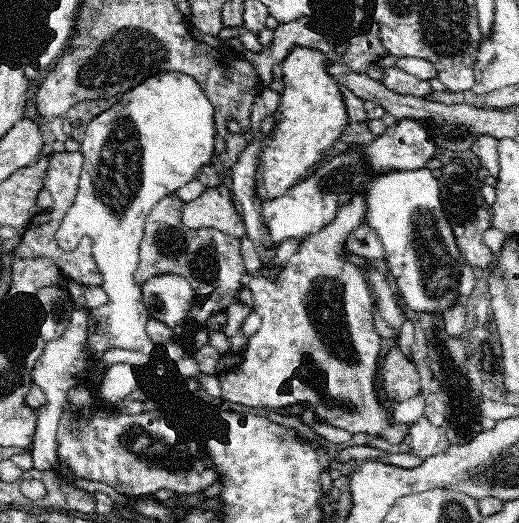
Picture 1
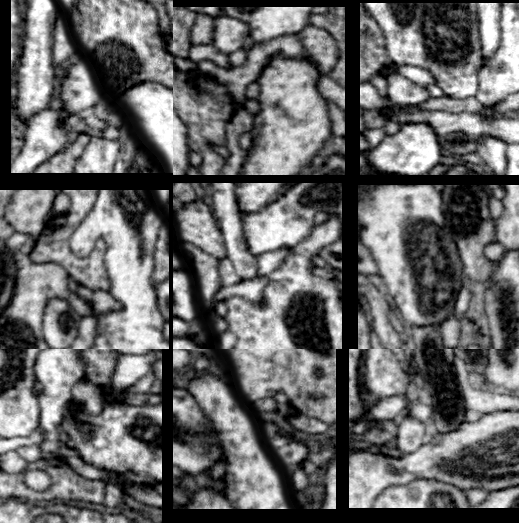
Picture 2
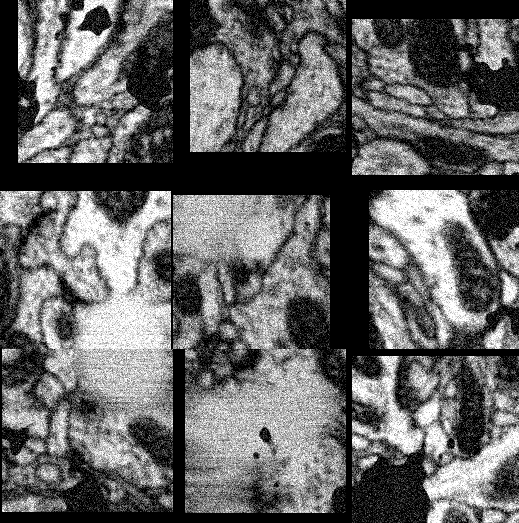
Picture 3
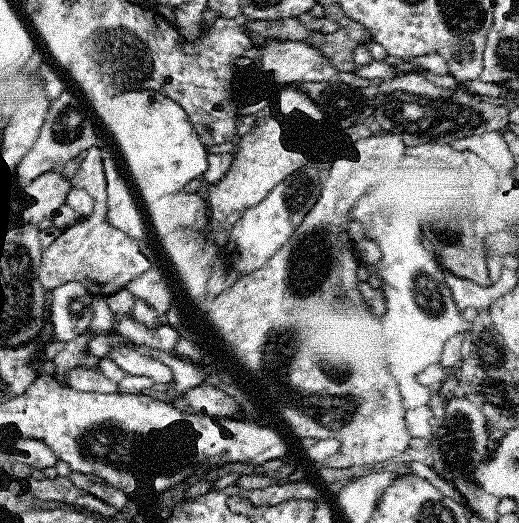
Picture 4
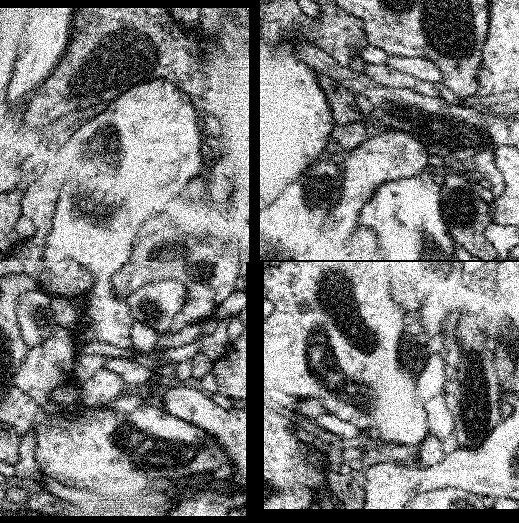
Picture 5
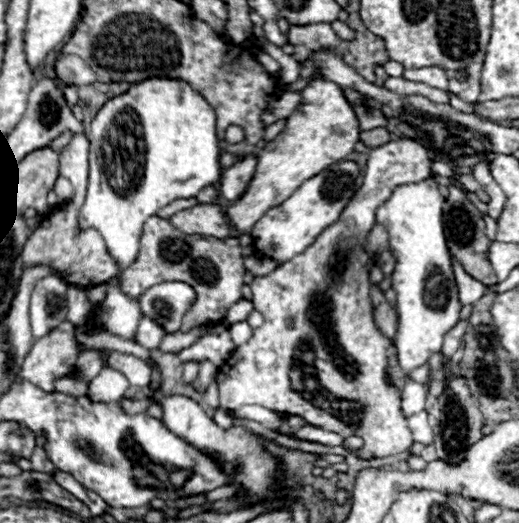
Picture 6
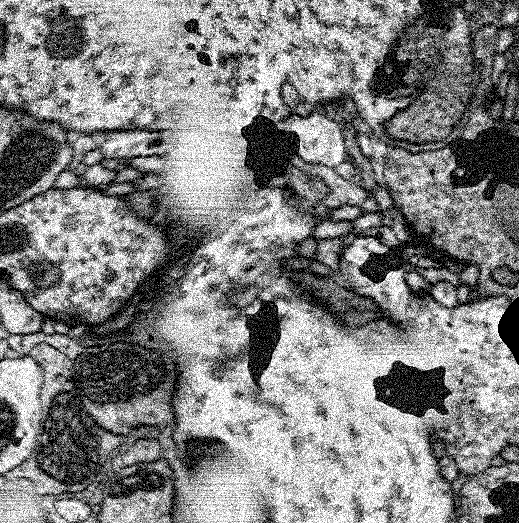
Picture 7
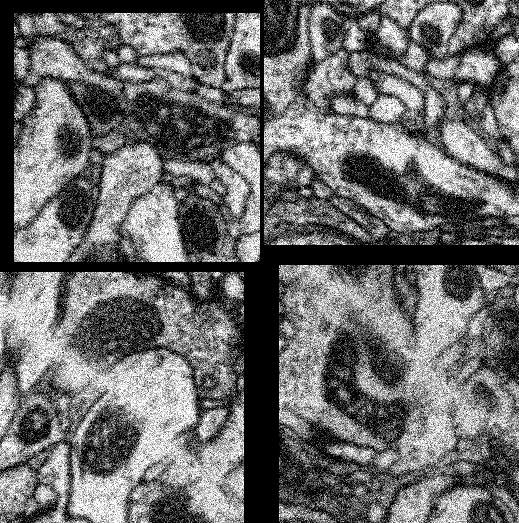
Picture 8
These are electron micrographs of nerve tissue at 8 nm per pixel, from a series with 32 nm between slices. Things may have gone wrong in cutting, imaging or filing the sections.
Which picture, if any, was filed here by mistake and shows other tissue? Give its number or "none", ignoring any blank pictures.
7

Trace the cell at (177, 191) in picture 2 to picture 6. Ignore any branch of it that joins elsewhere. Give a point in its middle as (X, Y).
(207, 196)

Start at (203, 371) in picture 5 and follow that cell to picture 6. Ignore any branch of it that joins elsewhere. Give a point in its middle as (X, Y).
(208, 374)

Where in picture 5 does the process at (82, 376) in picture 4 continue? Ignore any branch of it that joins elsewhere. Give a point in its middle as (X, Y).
(66, 395)

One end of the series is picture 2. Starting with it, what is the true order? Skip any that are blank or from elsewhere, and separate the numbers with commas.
2, 1, 3, 5, 6, 8, 4

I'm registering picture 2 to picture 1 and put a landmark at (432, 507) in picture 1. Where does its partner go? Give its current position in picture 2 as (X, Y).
(420, 498)

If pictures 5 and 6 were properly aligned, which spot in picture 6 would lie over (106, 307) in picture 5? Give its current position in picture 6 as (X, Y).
(118, 300)

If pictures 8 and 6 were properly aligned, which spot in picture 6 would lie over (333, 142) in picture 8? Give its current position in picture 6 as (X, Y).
(53, 418)

